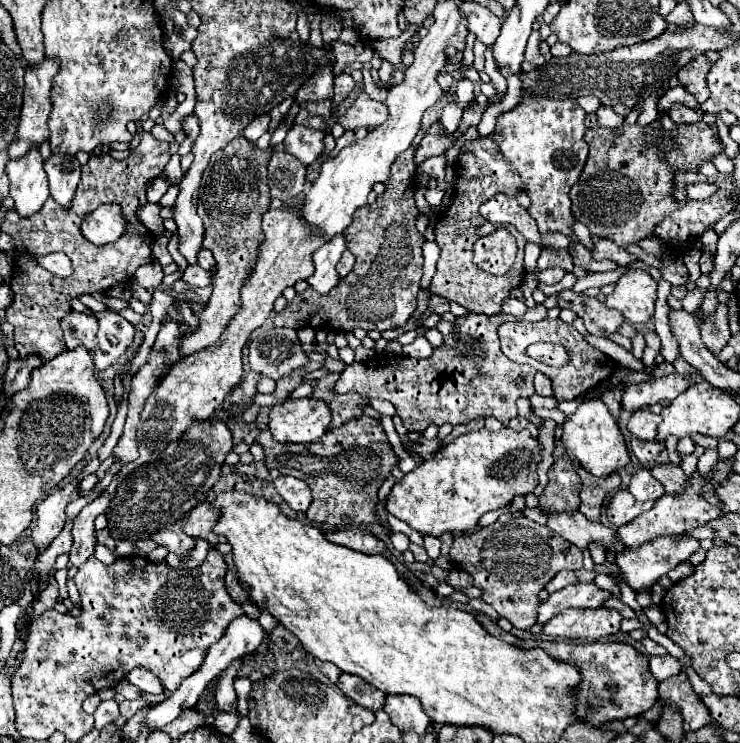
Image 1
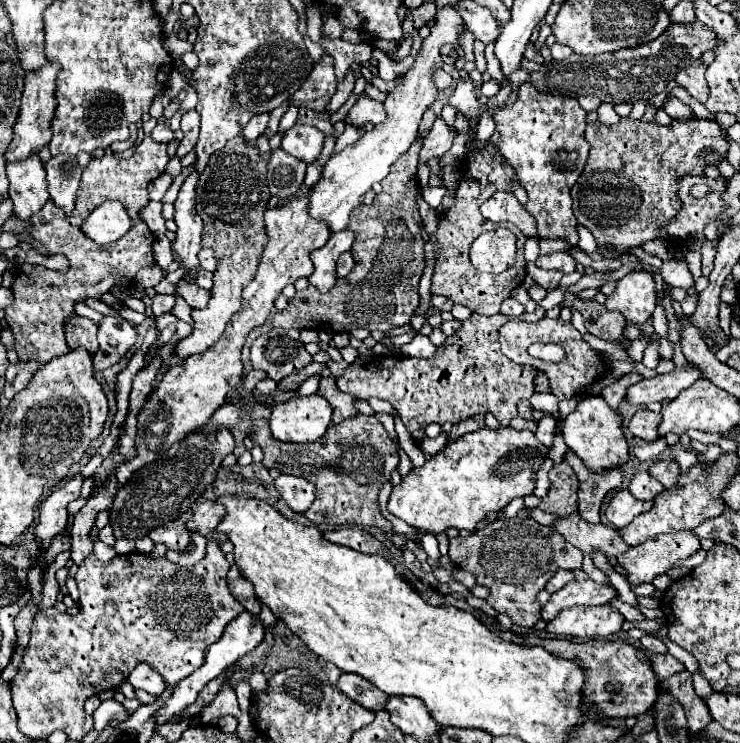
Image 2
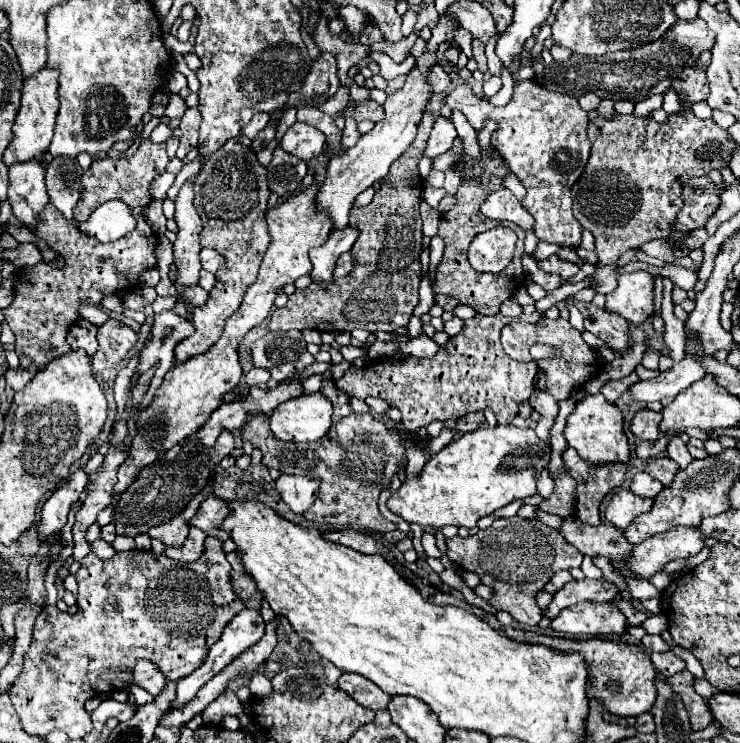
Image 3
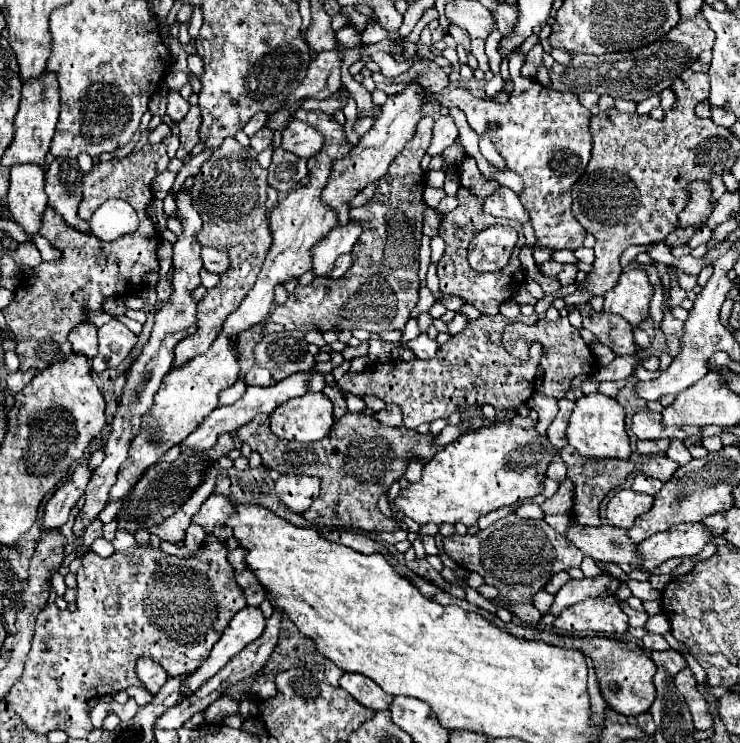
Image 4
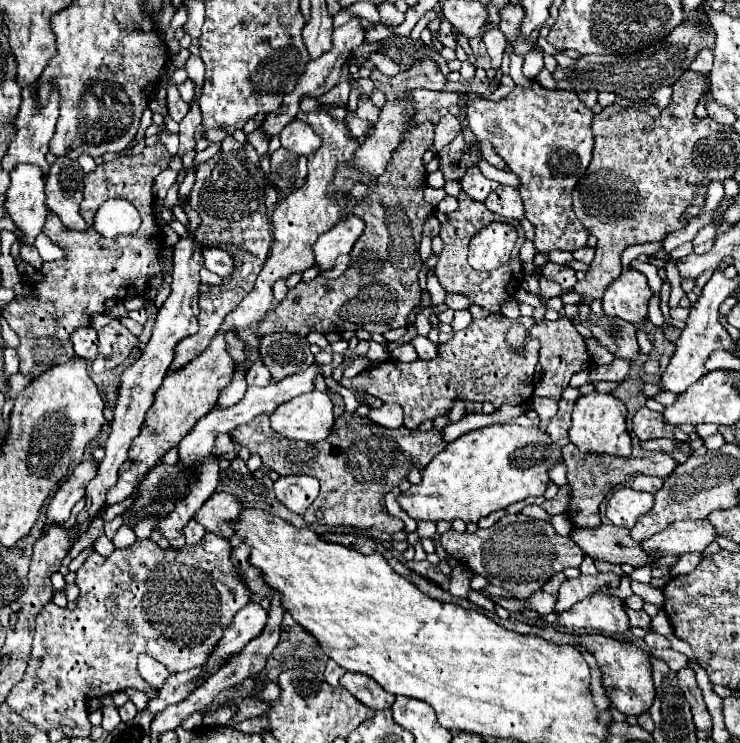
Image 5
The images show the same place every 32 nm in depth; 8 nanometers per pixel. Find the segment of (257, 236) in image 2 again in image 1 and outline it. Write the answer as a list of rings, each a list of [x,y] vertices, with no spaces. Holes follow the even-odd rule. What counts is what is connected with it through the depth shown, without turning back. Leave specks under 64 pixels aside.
[[[244,136],[228,142],[226,148],[212,156],[208,168],[204,170],[200,182],[200,200],[198,200],[198,214],[204,218],[204,240],[202,246],[212,250],[216,260],[216,274],[214,274],[214,290],[204,310],[194,312],[198,318],[198,328],[184,336],[184,344],[180,344],[180,352],[190,356],[208,348],[218,340],[218,336],[228,326],[230,318],[240,310],[240,284],[252,272],[252,260],[256,260],[256,248],[260,248],[260,224],[262,214],[270,206],[270,190],[266,178],[266,164],[270,160],[270,152],[262,152]]]

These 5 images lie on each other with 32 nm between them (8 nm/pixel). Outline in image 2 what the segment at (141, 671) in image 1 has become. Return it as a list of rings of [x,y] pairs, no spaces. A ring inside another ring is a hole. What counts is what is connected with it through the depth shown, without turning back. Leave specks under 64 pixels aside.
[[[138,664],[132,670],[128,682],[134,688],[142,688],[142,690],[150,692],[152,696],[160,696],[164,692],[164,688],[166,688],[166,684],[160,680],[160,674],[152,666],[148,666],[148,664]]]

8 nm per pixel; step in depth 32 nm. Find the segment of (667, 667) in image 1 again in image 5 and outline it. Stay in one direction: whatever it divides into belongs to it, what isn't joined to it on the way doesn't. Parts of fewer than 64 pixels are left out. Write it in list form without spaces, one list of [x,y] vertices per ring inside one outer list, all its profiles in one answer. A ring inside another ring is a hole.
[[[672,648],[670,650],[656,650],[654,656],[664,658],[668,662],[670,670],[674,670],[674,672],[678,672],[678,670],[682,670],[682,668],[688,666],[688,658],[684,654],[680,654],[680,652],[674,652]]]

